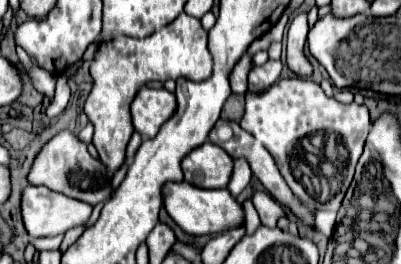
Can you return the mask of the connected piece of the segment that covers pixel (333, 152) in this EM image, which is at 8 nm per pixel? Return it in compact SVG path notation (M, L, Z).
M288 78L278 80L264 92L246 92L246 110L240 126L272 154L280 174L300 202L314 210L338 212L370 130L370 116L364 104L340 104L328 98L320 84Z

